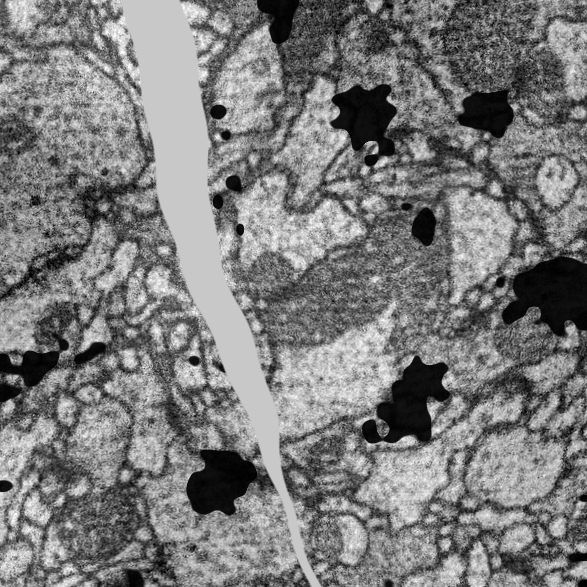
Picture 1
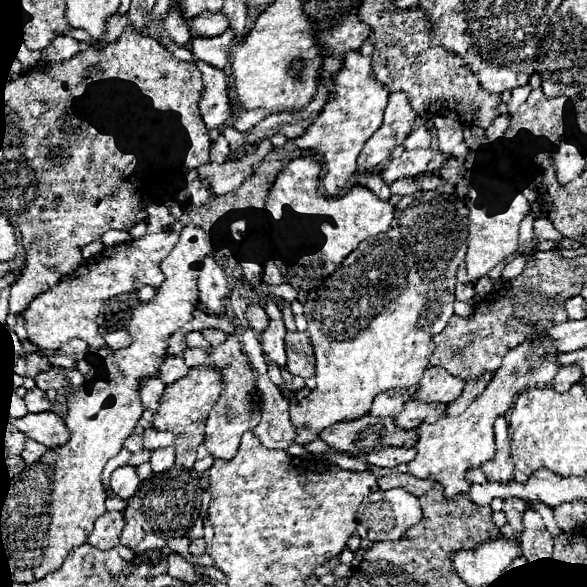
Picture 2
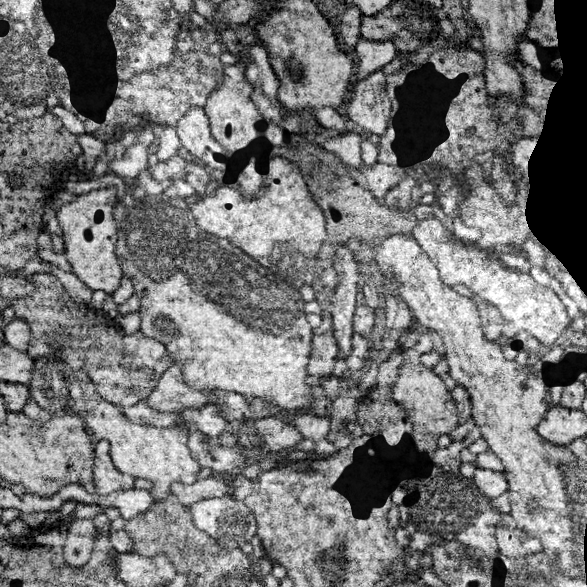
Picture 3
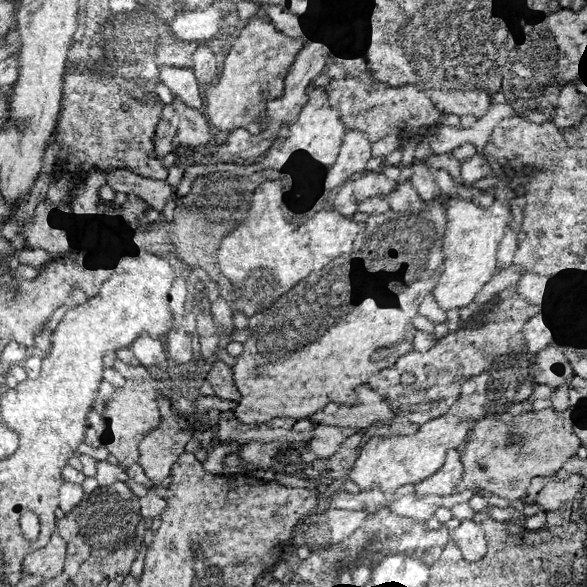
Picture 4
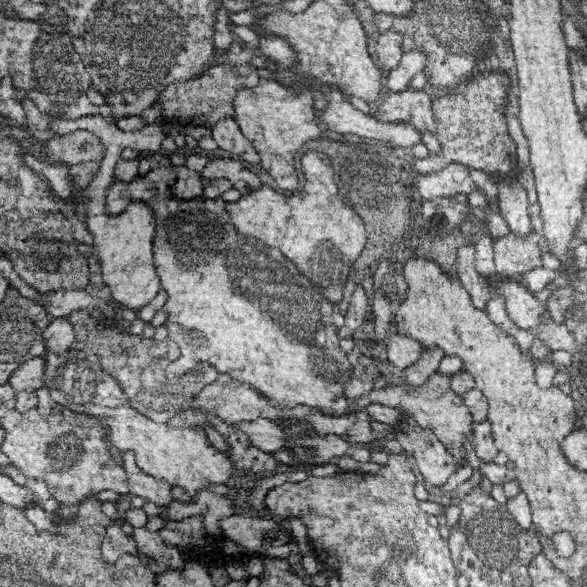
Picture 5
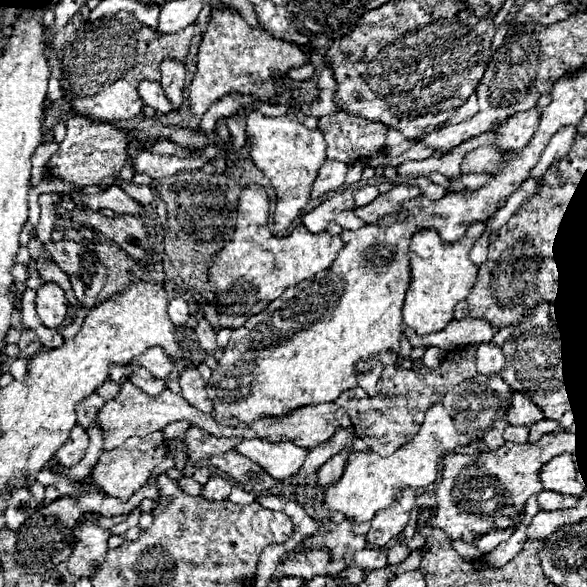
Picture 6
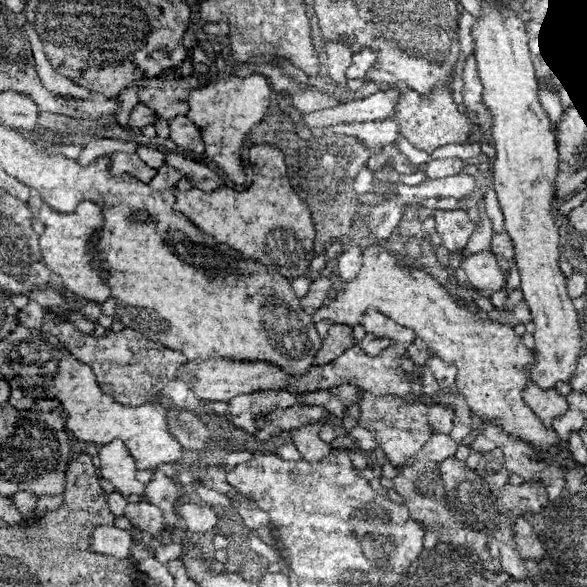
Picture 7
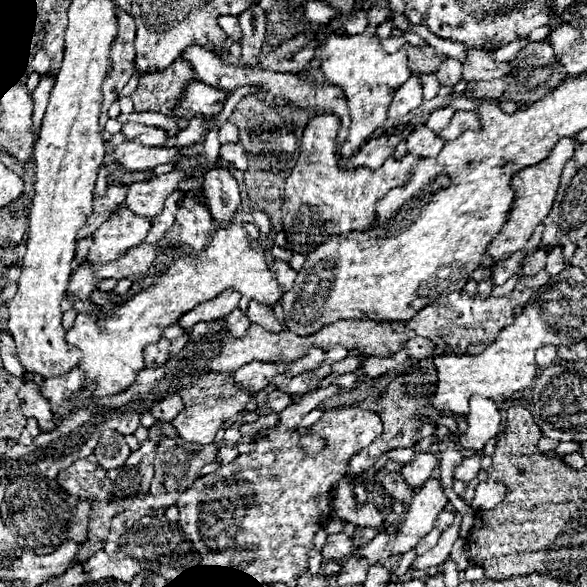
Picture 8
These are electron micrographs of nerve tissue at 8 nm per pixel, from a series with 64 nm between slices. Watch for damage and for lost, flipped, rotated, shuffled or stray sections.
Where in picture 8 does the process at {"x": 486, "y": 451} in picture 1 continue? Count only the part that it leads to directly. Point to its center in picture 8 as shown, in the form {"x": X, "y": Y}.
{"x": 580, "y": 402}

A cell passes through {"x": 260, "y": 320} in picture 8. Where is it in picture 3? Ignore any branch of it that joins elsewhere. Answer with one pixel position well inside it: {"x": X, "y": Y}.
{"x": 324, "y": 354}

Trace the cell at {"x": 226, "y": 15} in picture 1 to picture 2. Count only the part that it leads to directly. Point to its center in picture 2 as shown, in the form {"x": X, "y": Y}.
{"x": 232, "y": 8}

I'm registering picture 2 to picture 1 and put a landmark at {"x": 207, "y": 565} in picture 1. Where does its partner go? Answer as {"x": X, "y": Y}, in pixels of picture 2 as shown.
{"x": 255, "y": 557}

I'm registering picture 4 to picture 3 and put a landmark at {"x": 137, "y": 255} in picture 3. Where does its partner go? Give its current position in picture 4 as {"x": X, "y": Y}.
{"x": 416, "y": 273}

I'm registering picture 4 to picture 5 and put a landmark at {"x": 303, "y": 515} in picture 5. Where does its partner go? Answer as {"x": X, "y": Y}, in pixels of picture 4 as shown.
{"x": 286, "y": 518}

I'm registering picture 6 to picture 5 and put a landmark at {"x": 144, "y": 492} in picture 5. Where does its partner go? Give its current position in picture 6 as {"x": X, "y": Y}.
{"x": 393, "y": 531}

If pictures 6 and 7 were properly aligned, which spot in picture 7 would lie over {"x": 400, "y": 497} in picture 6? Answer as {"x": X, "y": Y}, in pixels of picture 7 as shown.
{"x": 110, "y": 451}

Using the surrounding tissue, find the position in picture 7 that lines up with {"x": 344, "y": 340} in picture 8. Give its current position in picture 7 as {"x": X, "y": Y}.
{"x": 253, "y": 375}

